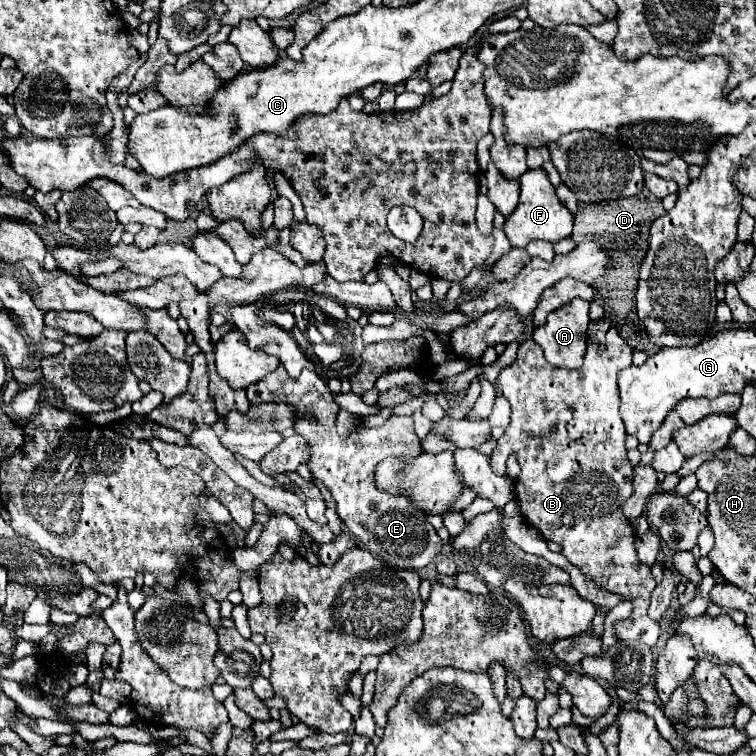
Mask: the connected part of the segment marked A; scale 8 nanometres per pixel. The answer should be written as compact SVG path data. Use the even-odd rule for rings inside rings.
M575 298L567 302L563 308L551 312L551 316L547 316L547 324L533 330L533 340L543 348L545 358L551 360L551 364L577 368L581 366L585 354L587 326L589 326L589 302Z

